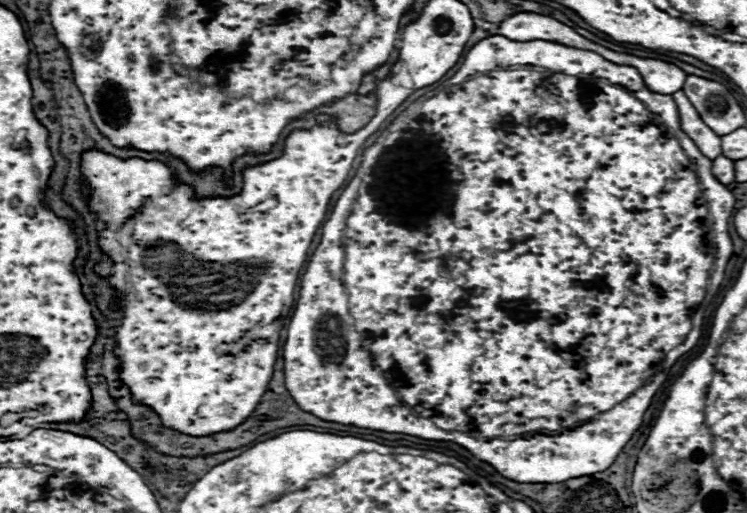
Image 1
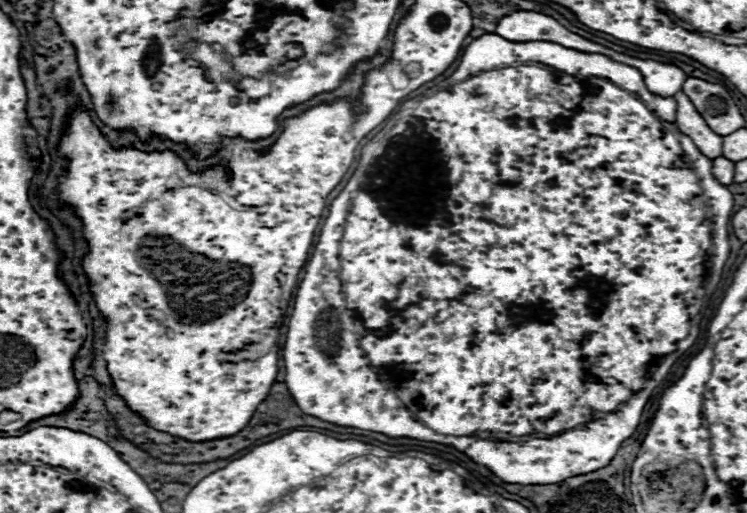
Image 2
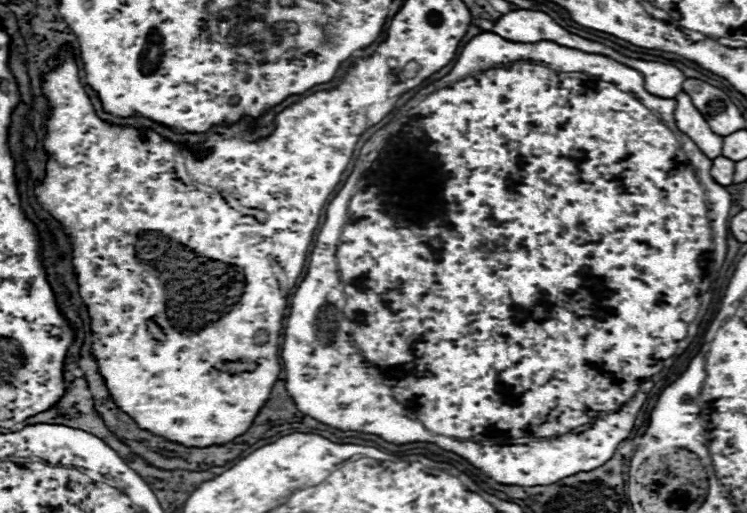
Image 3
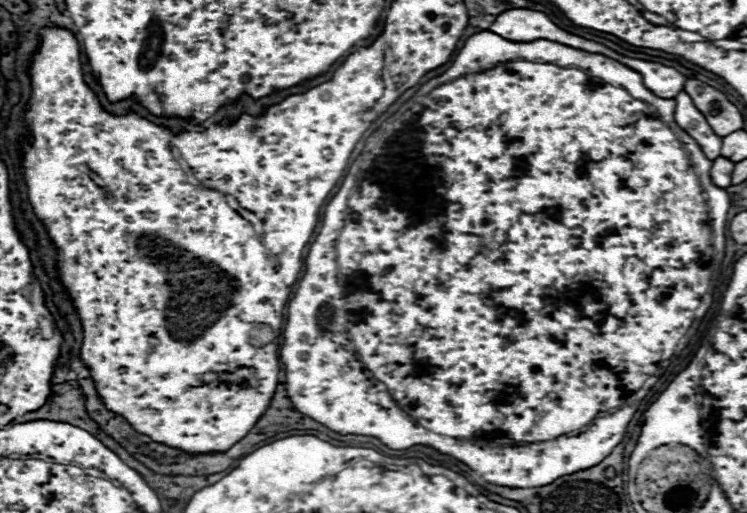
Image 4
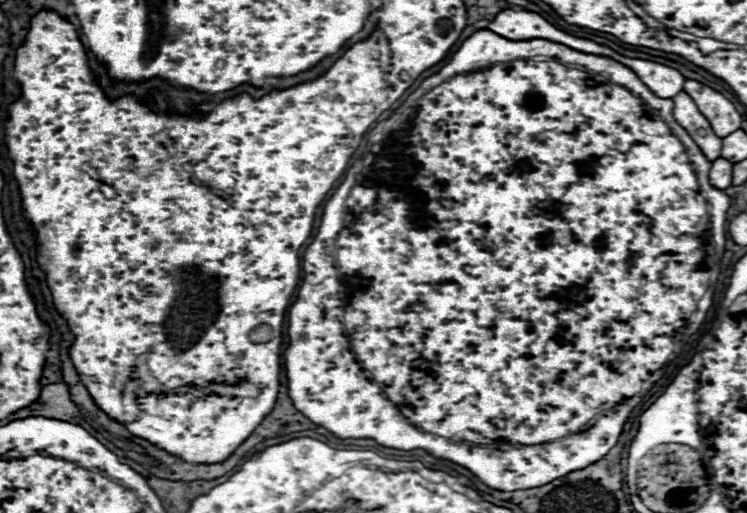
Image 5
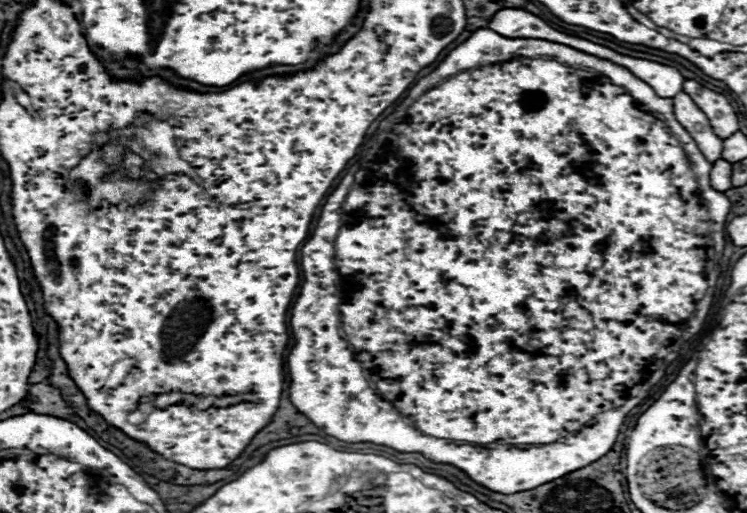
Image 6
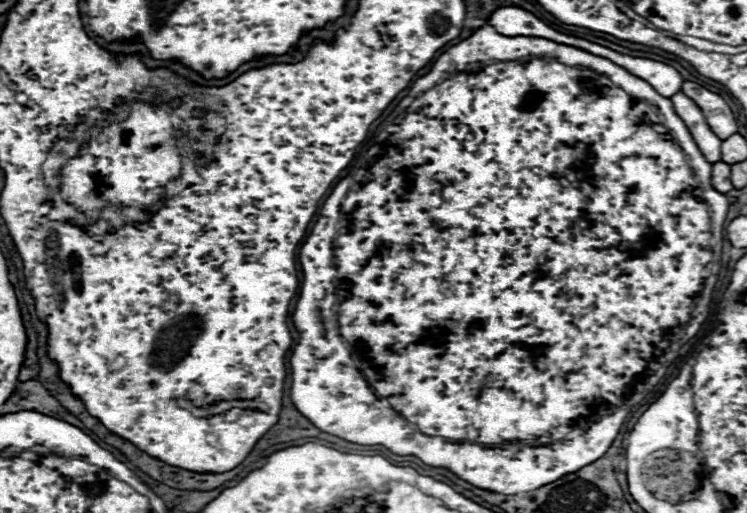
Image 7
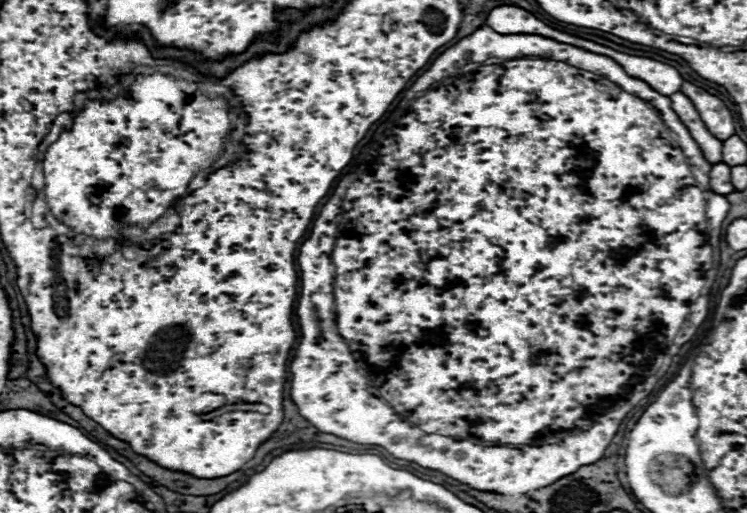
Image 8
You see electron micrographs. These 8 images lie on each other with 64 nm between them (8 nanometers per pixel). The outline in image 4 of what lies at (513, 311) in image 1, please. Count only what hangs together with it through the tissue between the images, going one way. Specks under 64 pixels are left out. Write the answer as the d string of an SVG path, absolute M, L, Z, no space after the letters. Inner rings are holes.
M482 30L482 32L474 34L474 36L470 36L464 42L462 50L456 54L452 66L444 74L423 84L418 90L417 95L426 96L422 96L422 98L418 96L416 100L408 100L406 104L402 104L402 108L398 112L394 112L394 124L392 124L392 116L390 116L366 140L366 146L364 146L362 154L354 160L354 164L352 164L348 176L344 178L342 186L339 187L338 192L325 205L320 234L316 236L316 240L310 245L306 255L305 274L296 284L297 288L293 292L294 296L292 296L287 304L288 314L284 327L284 342L282 342L282 348L280 348L280 360L282 360L284 368L286 368L286 390L288 390L288 397L292 400L292 404L296 406L296 410L300 410L302 414L310 416L312 420L316 420L320 424L326 424L330 430L334 430L338 434L374 436L374 438L378 438L380 442L384 442L386 446L390 446L394 450L404 450L404 448L410 448L414 444L426 444L426 446L436 448L442 454L450 454L450 456L458 458L460 462L468 464L472 470L476 470L478 474L482 474L482 478L486 482L496 484L496 486L536 488L536 486L552 484L554 480L558 480L562 476L568 476L568 474L574 474L578 470L588 470L588 468L600 464L604 458L608 458L608 454L612 454L612 450L622 442L622 438L626 434L626 428L628 428L634 412L638 410L642 398L646 396L646 394L642 394L642 392L646 392L642 386L644 386L644 382L648 378L652 378L656 374L656 372L650 372L650 370L654 370L654 366L658 362L668 360L676 352L676 346L678 346L680 338L686 336L686 332L692 328L694 320L700 322L704 318L706 310L710 308L710 304L712 304L710 302L712 300L710 298L710 290L712 290L712 284L714 284L718 272L720 272L720 264L722 264L724 248L726 248L724 230L726 230L726 216L728 216L728 208L730 208L730 196L728 196L728 192L724 188L718 188L718 186L712 184L712 178L710 178L712 160L708 160L704 156L704 152L700 150L700 146L688 134L684 134L684 130L674 122L674 106L676 106L676 102L672 98L658 98L656 94L652 94L642 84L642 76L636 70L632 70L628 66L622 66L620 62L616 62L612 58L606 58L606 56L600 56L600 54L582 52L582 50L576 50L576 48L570 48L570 46L564 46L564 44L556 44L556 42L550 42L550 40L510 42L510 40L500 38L498 34ZM539 58L544 63L548 62L552 64L526 62L526 60L532 61ZM513 60L516 60L516 62L512 62ZM500 62L510 62L510 64L500 64ZM554 64L557 66L554 66ZM486 68L492 68L492 70L486 70ZM480 70L484 70L484 72L480 72ZM466 74L468 74L468 78L462 78ZM455 78L456 80L453 80ZM451 80L452 82L449 82ZM447 82L448 84L445 84ZM350 194L352 194L352 202L350 202ZM422 220L432 220L432 222L422 222ZM326 306L334 306L334 308L326 308ZM360 360L362 360L362 364L368 369L360 364ZM373 374L376 380L380 380L390 390L392 398L388 398L388 390L384 390L384 386L376 386L376 382L372 382L372 378L368 378L373 377ZM610 410L620 410L620 412L610 412ZM405 412L408 412L410 416ZM412 418L416 418L416 420ZM590 422L592 422L592 426L588 426L586 432L582 432L578 436L566 436L568 432L578 430L580 426L586 426ZM488 430L496 432L496 434L500 432L500 434L504 434L504 436L508 436L512 440L522 440L522 442L530 442L530 444L495 447L485 440L485 447L483 448L482 445L478 446L474 441L471 441L472 438L484 438L484 434ZM455 438L466 438L466 440L460 442Z

